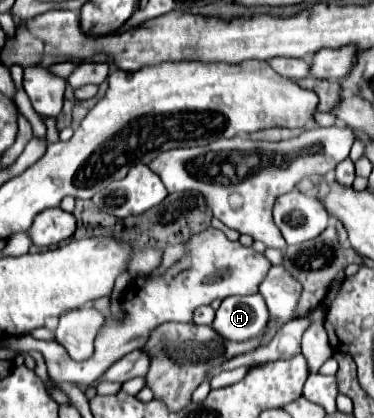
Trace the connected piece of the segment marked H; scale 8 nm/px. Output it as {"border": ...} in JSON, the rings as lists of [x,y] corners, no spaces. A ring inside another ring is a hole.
{"border":[[[261,294],[225,298],[213,320],[213,330],[231,342],[257,338],[269,320]]]}

